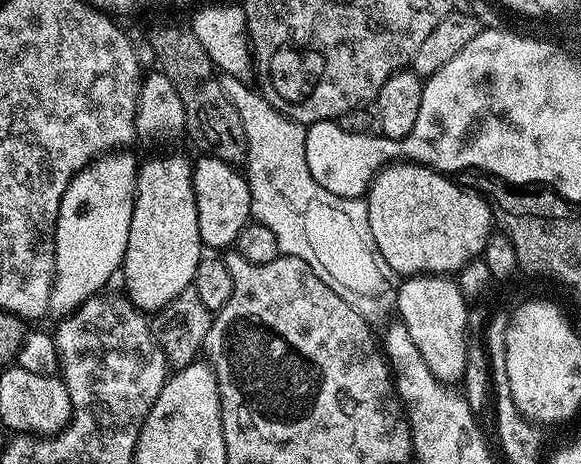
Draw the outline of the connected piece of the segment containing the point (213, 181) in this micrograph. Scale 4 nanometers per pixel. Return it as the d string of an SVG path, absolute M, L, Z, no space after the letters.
M198 156L193 166L193 191L199 215L199 235L202 246L209 251L225 251L236 242L239 231L251 220L249 182L234 166L214 157Z

